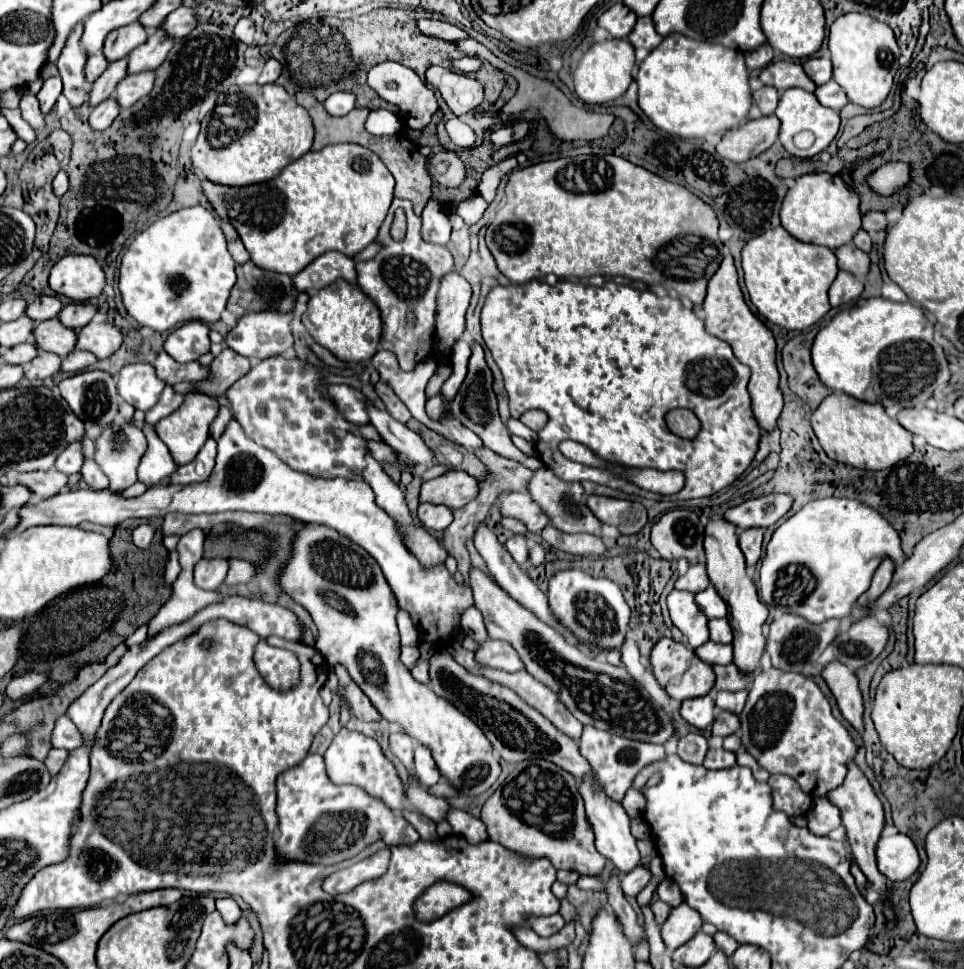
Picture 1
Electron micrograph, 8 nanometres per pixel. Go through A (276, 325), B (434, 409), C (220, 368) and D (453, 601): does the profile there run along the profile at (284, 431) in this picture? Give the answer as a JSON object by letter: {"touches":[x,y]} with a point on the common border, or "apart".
{"A":{"touches":[270,356]},"B":"apart","C":{"touches":[239,378]},"D":{"touches":[284,460]}}

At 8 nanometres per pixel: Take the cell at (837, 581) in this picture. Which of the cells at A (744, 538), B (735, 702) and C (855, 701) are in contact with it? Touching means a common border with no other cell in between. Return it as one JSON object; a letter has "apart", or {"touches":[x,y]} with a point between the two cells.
{"A":{"touches":[760,559]},"B":"apart","C":"apart"}

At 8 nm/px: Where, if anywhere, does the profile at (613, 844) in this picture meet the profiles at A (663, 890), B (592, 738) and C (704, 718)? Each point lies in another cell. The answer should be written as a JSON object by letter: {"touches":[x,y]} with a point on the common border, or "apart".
{"A":"apart","B":{"touches":[603,789]},"C":"apart"}

